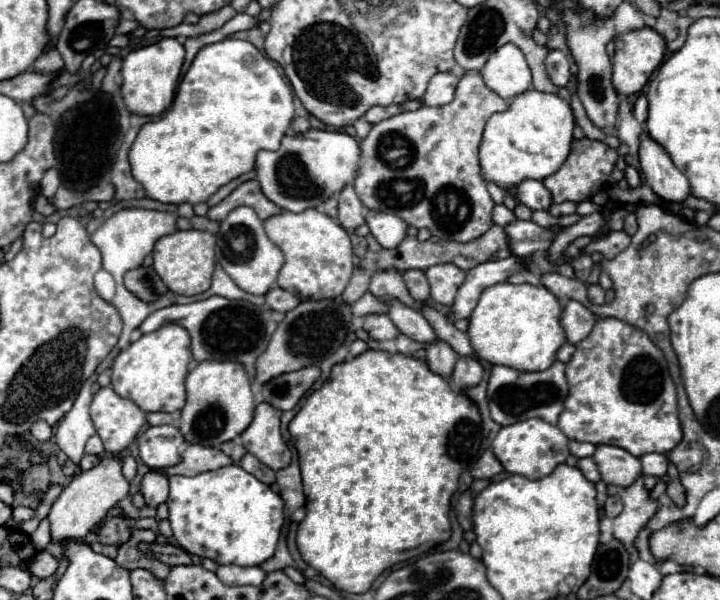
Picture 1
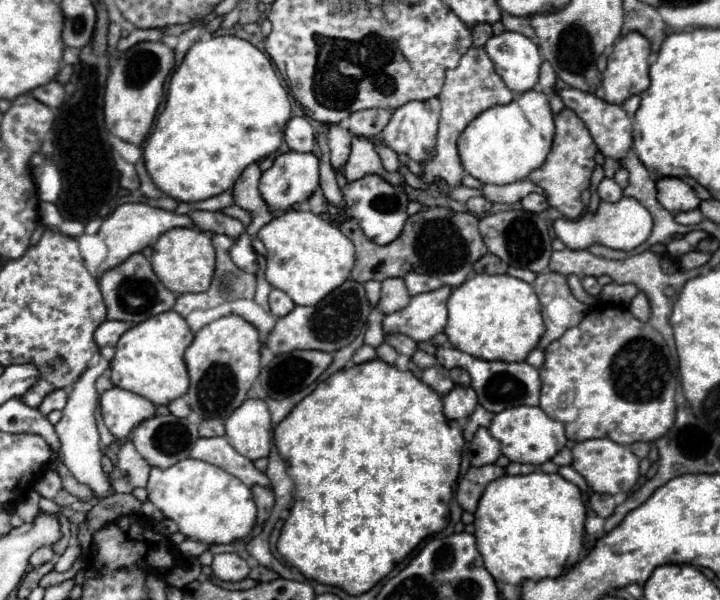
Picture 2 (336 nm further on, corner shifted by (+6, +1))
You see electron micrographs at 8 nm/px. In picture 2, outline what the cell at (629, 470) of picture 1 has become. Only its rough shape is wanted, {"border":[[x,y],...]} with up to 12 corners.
{"border":[[608,438],[572,448],[572,468],[598,494],[628,494],[638,456]]}

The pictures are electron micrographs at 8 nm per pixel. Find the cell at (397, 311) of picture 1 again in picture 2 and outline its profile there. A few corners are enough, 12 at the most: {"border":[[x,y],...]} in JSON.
{"border":[[436,350],[444,368],[464,368],[488,412],[538,406],[540,376],[528,362],[480,360]]}

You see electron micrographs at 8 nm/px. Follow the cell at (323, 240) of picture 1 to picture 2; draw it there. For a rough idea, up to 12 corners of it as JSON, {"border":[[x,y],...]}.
{"border":[[312,212],[258,232],[266,280],[316,306],[348,280],[352,242]]}

